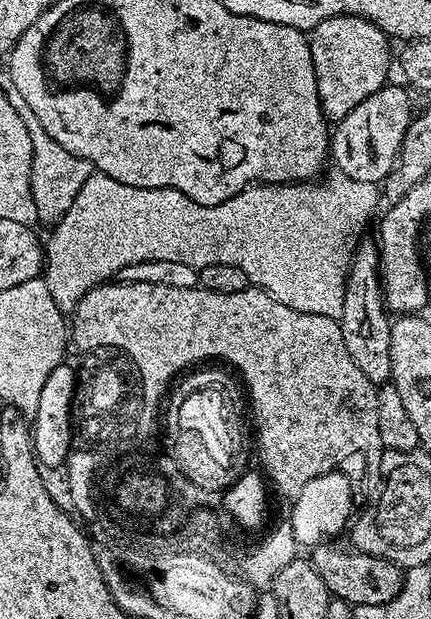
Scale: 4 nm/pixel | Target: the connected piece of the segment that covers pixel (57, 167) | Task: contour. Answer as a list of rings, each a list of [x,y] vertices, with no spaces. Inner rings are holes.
[[[18,104],[21,121],[25,121],[25,129],[29,129],[29,141],[33,141],[33,165],[31,166],[30,188],[33,189],[33,201],[37,207],[39,223],[47,227],[55,226],[61,217],[69,211],[73,200],[80,193],[85,181],[93,173],[92,165],[81,157],[69,153],[69,149],[57,145],[49,133],[45,133],[41,121],[37,121],[37,113],[29,109],[29,105]]]

